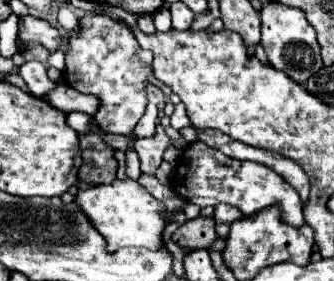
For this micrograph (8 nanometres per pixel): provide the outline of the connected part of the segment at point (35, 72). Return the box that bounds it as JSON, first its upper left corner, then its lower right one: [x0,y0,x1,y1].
[17,62,55,96]

